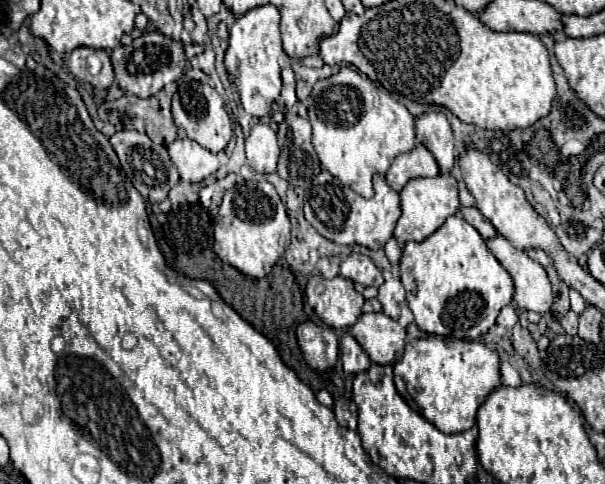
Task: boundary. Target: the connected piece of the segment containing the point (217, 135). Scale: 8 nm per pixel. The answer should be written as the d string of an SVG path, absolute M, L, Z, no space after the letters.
M184 78L184 82L188 82L188 86L180 86L172 98L172 118L174 118L176 126L184 128L188 138L196 140L200 146L208 148L212 154L222 152L234 132L232 132L232 122L224 110L224 102L222 102L220 94L212 86L202 84L202 82L200 82L200 88L198 86L192 88L190 82L196 82L196 80Z

